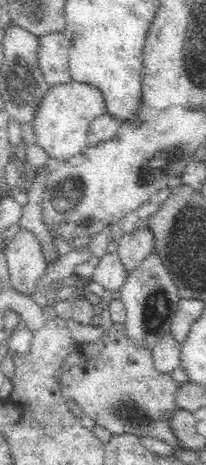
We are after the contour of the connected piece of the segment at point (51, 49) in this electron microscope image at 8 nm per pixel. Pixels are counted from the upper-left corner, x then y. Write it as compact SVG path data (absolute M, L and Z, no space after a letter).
M65 32L40 35L39 60L45 78L52 86L72 80L69 68L69 41Z

